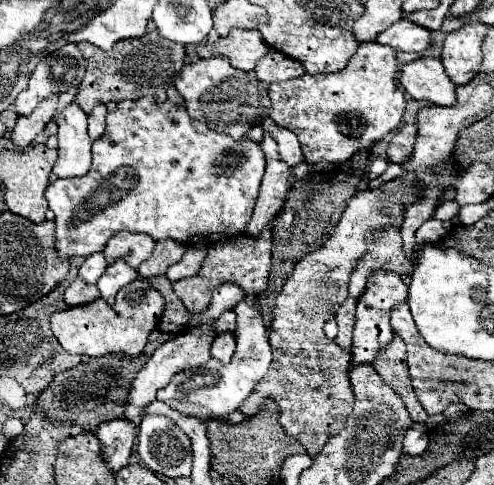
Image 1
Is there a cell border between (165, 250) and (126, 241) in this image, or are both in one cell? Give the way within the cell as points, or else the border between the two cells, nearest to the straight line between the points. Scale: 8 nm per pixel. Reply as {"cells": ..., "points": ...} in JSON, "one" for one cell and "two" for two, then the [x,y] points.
{"cells":"two","points":[[137,269],[143,263],[146,263],[150,259],[150,256],[152,256],[154,251],[156,241]]}

